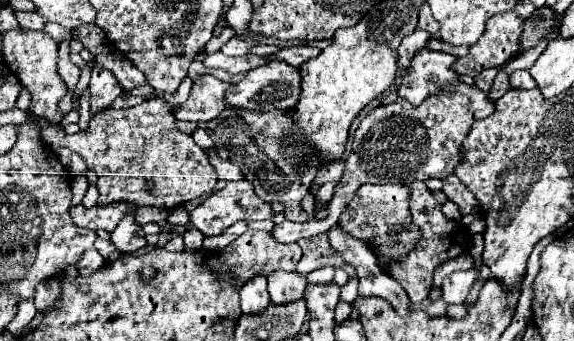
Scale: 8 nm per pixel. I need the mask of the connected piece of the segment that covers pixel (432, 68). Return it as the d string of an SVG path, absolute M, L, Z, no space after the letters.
M428 48L420 50L398 86L400 98L418 106L424 98L454 86L458 82L458 74L452 70L454 62L456 56L452 54L434 52Z

